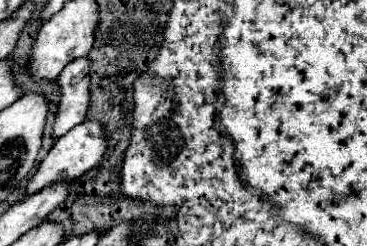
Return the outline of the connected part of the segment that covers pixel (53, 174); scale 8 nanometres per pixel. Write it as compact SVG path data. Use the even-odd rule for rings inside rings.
M89 119L89 121L75 125L71 131L67 131L65 135L61 135L57 139L57 143L49 151L49 155L41 161L37 173L31 177L31 181L27 185L27 193L37 193L43 187L47 187L55 181L61 181L61 179L81 177L85 171L89 171L101 163L105 151L107 151L107 137L105 137L103 123L99 123L97 119Z

